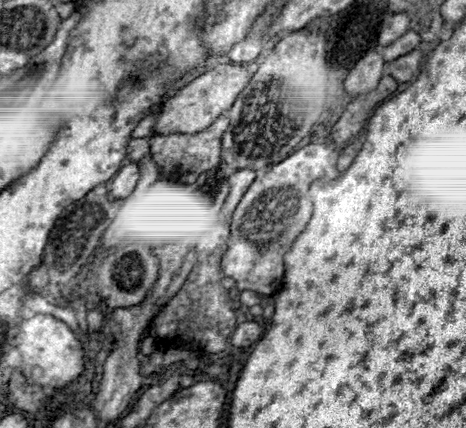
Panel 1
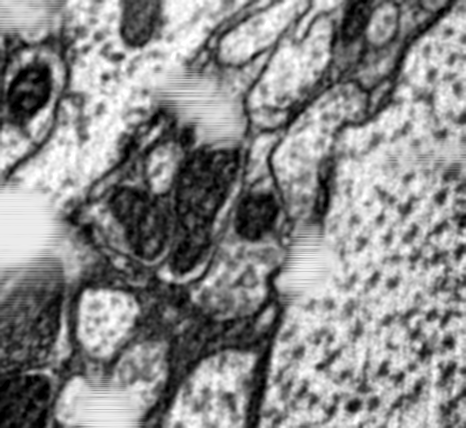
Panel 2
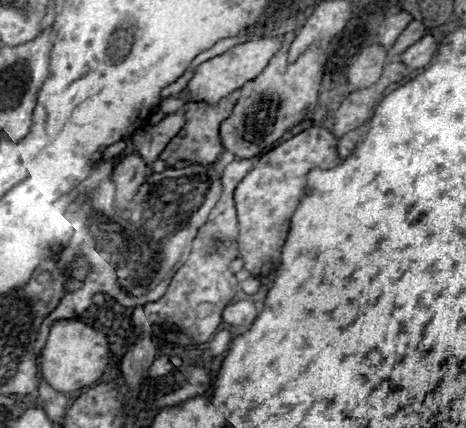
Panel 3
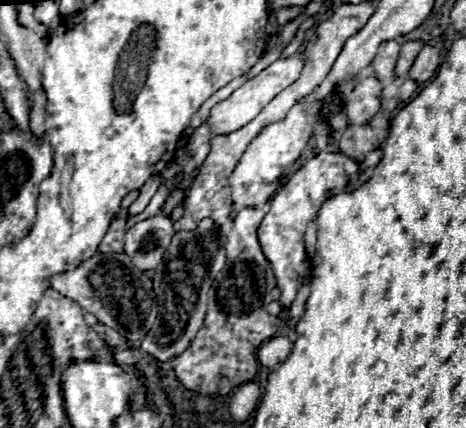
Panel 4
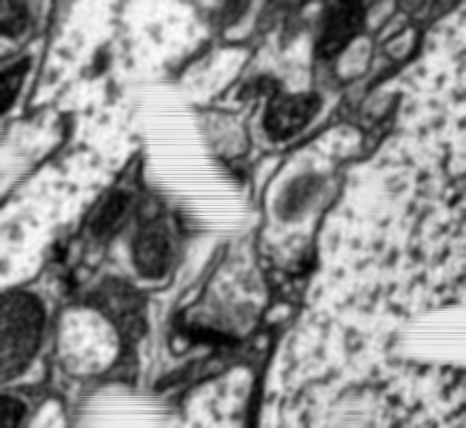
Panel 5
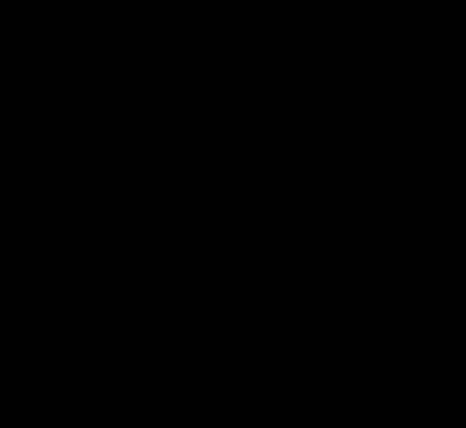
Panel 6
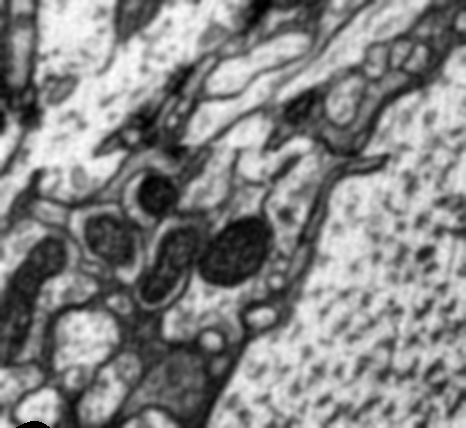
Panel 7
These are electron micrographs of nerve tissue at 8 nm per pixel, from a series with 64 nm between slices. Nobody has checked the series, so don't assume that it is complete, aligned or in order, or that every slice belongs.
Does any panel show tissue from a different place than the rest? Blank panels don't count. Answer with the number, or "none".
none

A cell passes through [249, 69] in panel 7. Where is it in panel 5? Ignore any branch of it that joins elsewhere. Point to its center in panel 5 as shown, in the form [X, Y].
[195, 88]

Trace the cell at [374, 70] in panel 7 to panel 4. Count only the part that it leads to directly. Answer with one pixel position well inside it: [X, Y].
[385, 63]

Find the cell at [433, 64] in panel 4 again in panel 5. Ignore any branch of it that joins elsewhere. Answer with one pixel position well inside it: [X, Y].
[400, 47]

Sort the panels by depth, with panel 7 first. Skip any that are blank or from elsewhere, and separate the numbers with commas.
7, 4, 2, 3, 5, 1

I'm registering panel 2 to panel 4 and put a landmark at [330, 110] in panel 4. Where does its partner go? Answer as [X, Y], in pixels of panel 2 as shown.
[346, 40]

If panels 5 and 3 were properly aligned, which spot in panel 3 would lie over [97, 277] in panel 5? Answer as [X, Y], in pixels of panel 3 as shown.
[85, 289]

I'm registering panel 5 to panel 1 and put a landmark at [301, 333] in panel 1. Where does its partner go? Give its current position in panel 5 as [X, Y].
[332, 311]

